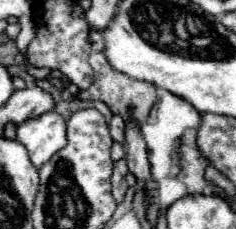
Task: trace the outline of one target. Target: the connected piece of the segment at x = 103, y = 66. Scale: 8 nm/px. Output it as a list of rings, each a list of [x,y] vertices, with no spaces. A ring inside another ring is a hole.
[[[91,52],[89,56],[89,64],[95,72],[95,82],[93,86],[89,86],[87,90],[79,92],[77,98],[85,98],[85,100],[103,100],[111,110],[113,114],[119,114],[123,118],[127,118],[129,114],[137,120],[137,124],[143,124],[145,122],[145,116],[149,114],[149,108],[153,106],[157,94],[155,94],[155,86],[149,84],[149,82],[143,82],[143,80],[135,80],[131,76],[125,76],[113,68],[109,68],[105,56],[101,52]]]

